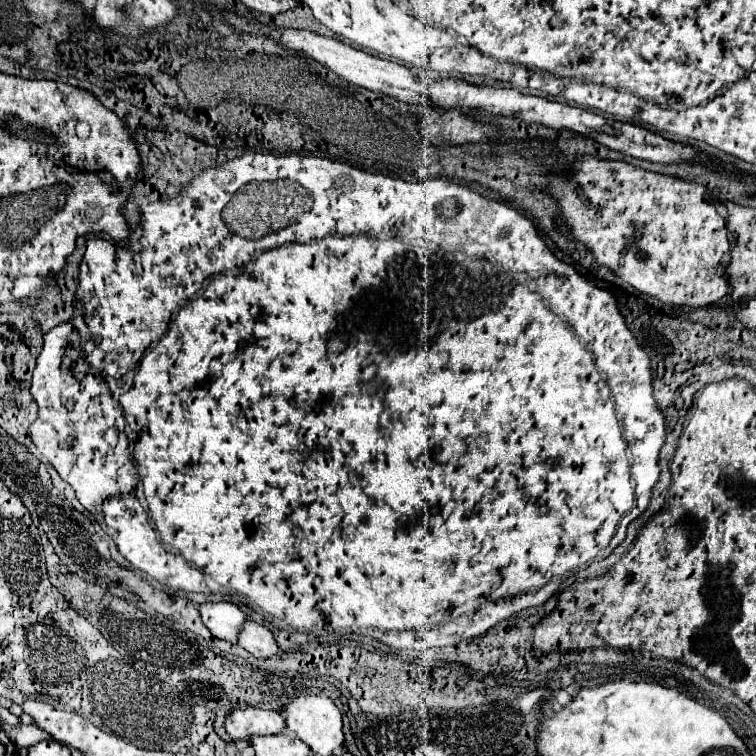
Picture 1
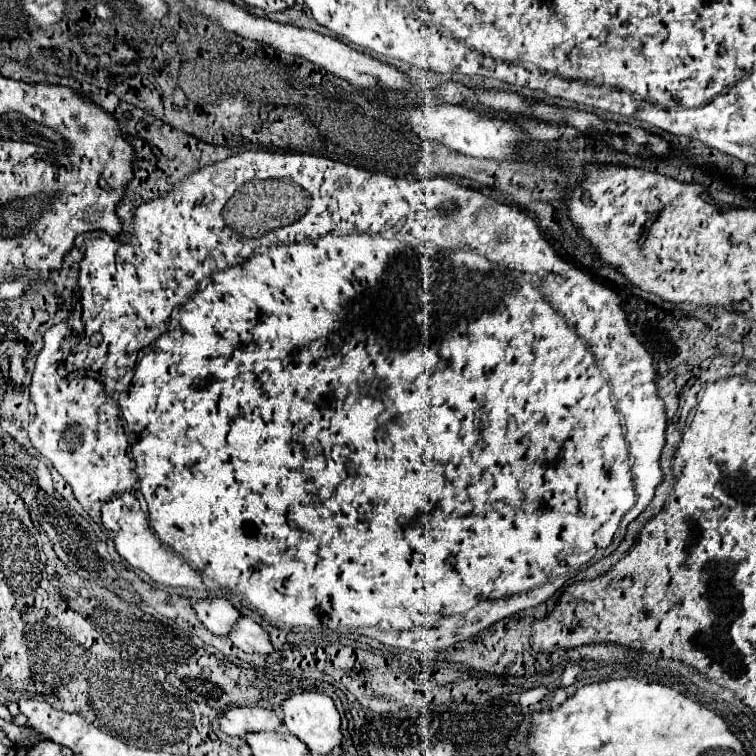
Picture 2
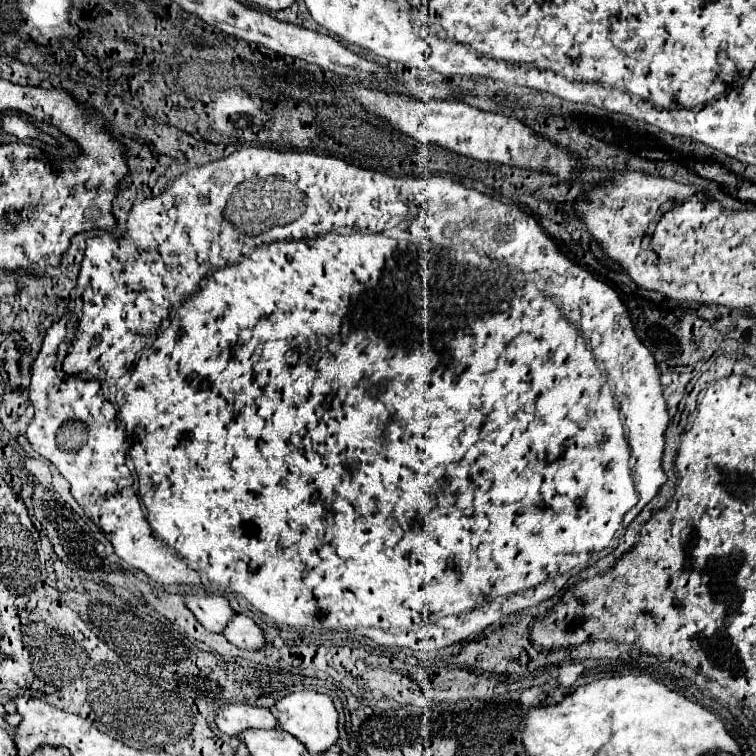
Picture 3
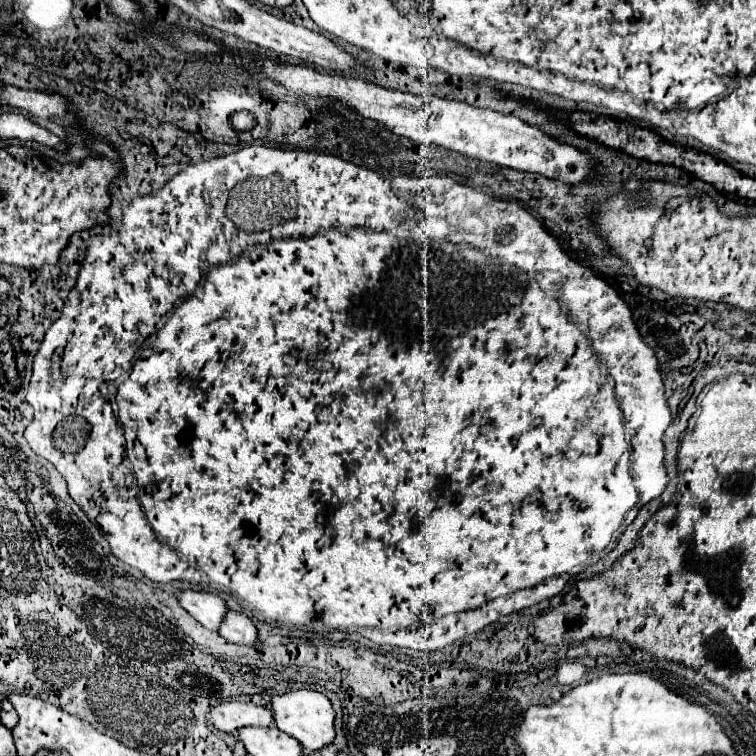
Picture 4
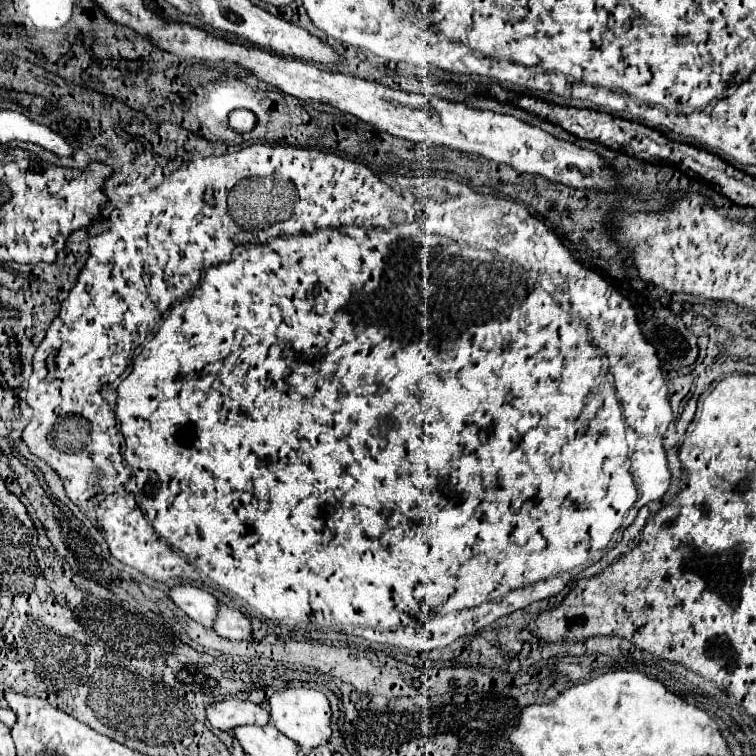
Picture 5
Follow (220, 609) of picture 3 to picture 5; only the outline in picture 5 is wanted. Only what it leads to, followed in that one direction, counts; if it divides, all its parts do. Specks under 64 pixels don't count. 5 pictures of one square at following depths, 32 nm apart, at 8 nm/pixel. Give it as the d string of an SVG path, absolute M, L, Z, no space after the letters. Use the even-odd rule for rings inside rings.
M176 586L168 594L176 606L192 616L192 620L212 628L212 620L216 620L216 612L220 612L220 600L214 594L196 586Z

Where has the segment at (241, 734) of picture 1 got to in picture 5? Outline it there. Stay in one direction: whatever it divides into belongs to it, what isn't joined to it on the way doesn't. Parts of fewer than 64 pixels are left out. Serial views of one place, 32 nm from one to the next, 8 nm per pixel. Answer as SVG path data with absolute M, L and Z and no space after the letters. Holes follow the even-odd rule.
M240 698L210 704L206 708L206 716L214 728L230 732L230 734L232 734L232 728L236 728L236 726L246 726L246 724L266 726L266 724L270 724L270 716L264 706L258 706L250 700L240 700Z

